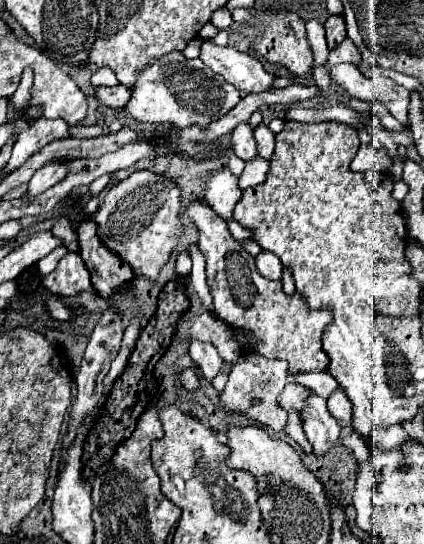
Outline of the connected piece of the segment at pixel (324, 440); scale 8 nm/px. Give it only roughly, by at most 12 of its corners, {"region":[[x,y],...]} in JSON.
{"region":[[312,392],[302,410],[304,432],[316,456],[340,438],[326,400]]}

